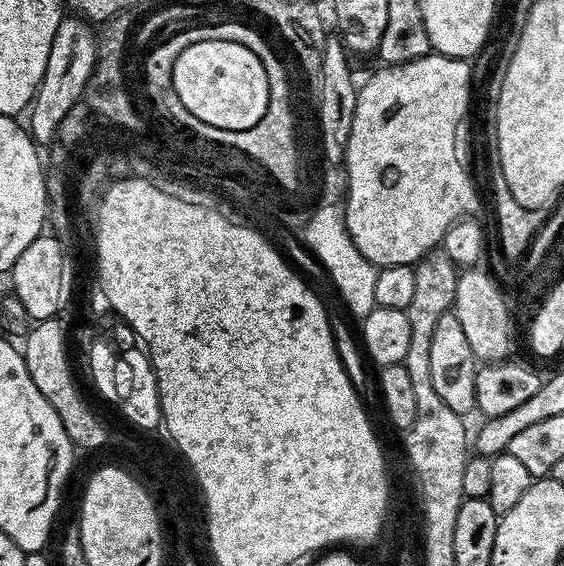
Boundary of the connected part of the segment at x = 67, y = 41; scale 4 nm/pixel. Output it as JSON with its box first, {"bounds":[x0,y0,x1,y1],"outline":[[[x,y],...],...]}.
{"bounds":[27,17,97,145],"outline":[[[80,17],[62,18],[59,29],[55,33],[55,41],[51,41],[51,53],[47,57],[47,69],[43,73],[37,94],[33,96],[28,108],[29,123],[27,130],[34,143],[44,145],[53,143],[57,130],[67,111],[76,102],[83,99],[85,87],[89,83],[91,73],[97,60],[97,37],[94,28]]]}

